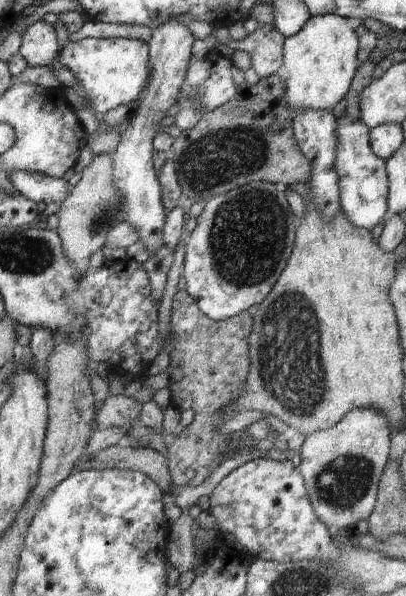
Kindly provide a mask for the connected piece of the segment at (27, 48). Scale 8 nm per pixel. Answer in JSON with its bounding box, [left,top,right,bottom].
[19,19,59,66]

